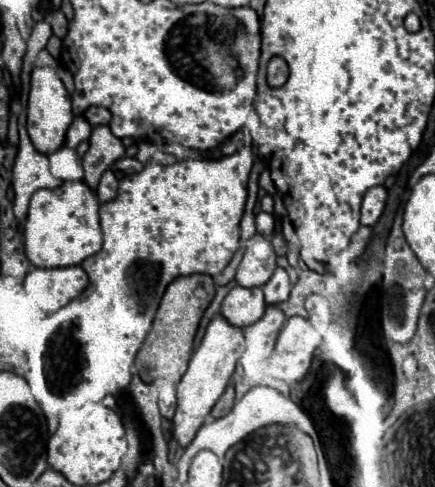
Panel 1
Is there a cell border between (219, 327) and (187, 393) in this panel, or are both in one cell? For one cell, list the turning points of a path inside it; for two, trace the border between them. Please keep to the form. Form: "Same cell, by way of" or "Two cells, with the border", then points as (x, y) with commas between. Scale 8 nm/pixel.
Same cell, by way of (213, 363)

